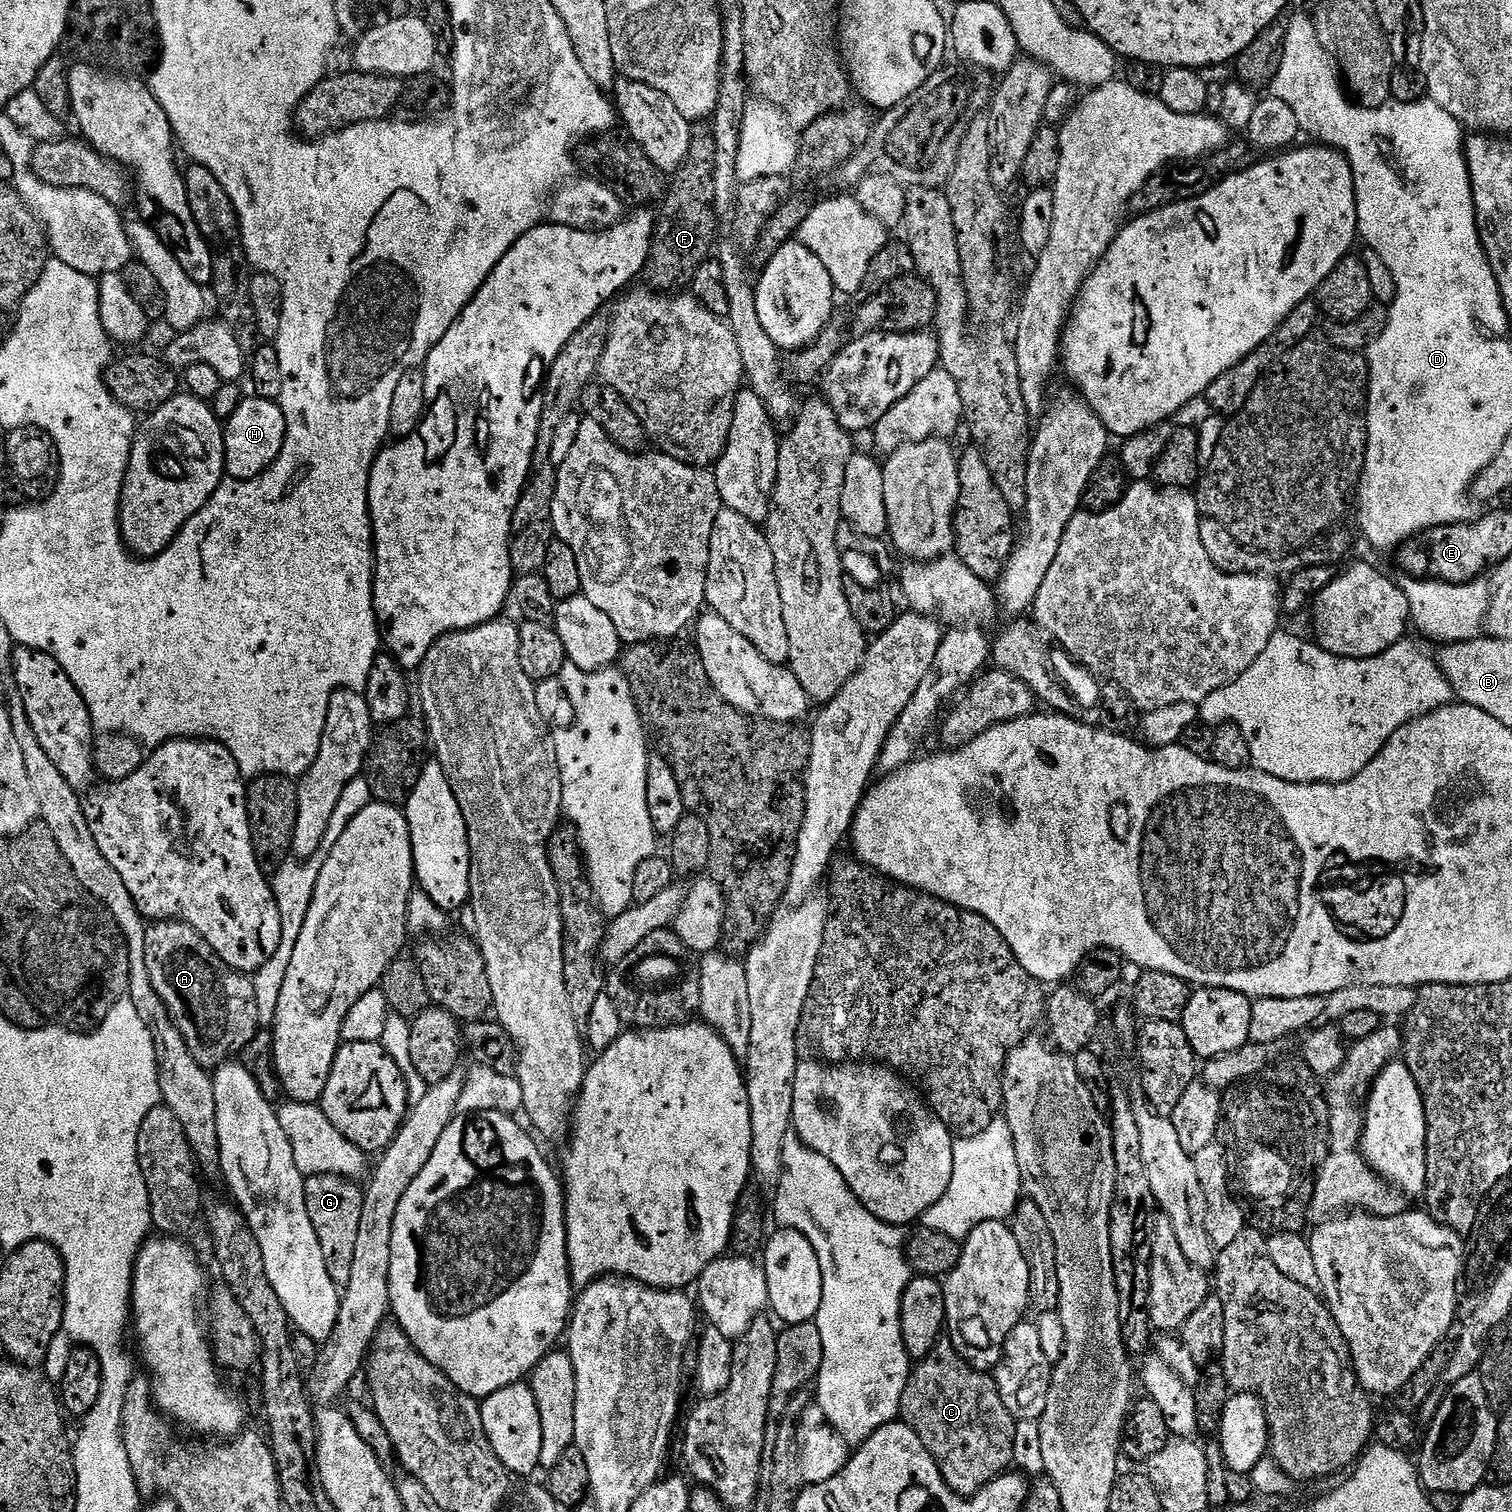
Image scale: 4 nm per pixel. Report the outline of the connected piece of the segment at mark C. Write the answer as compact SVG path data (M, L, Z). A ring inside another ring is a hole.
M943 1342L937 1343L932 1351L917 1363L920 1365L918 1365L917 1368L915 1365L915 1367L911 1369L908 1381L904 1387L904 1393L900 1399L899 1419L914 1429L918 1434L918 1438L922 1438L922 1446L926 1446L926 1450L932 1456L932 1461L936 1463L936 1469L940 1471L945 1484L952 1489L953 1493L971 1494L983 1488L985 1484L989 1484L992 1480L995 1480L997 1476L1001 1475L1001 1473L1007 1469L1004 1467L1007 1466L1008 1459L1012 1456L1012 1439L1016 1436L1016 1427L1018 1427L1018 1424L1010 1414L1010 1410L1006 1410L1006 1406L1002 1402L1002 1398L996 1389L993 1377L989 1375L987 1371L977 1370L973 1368L972 1365L966 1363L966 1361L960 1357L959 1352L952 1347L951 1343L942 1343Z

